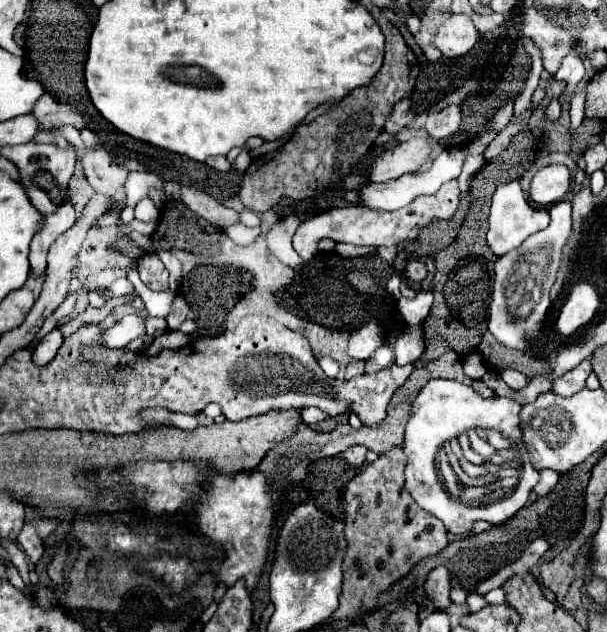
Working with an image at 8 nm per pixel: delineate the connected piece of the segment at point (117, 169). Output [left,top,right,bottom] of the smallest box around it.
[81,149,129,211]

